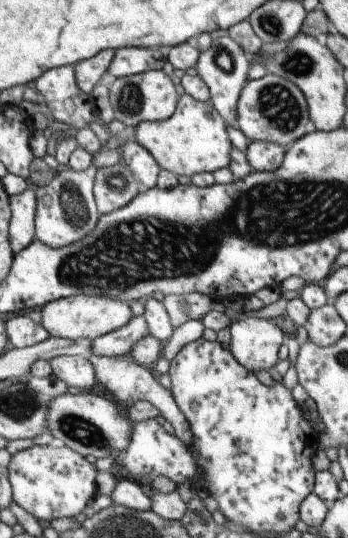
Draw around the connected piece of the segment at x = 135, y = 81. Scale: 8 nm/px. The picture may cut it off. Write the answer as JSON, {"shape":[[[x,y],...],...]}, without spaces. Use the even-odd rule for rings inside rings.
{"shape":[[[149,70],[137,75],[123,76],[109,86],[116,119],[130,130],[146,121],[160,122],[169,119],[176,113],[180,101],[173,79],[162,70]]]}

